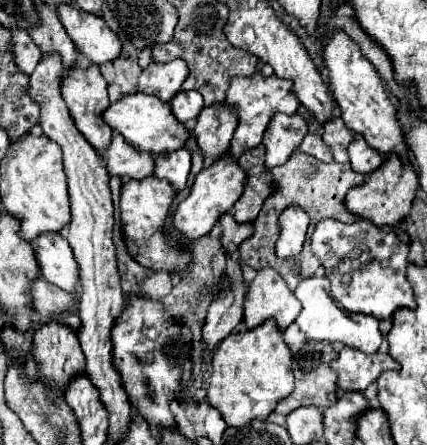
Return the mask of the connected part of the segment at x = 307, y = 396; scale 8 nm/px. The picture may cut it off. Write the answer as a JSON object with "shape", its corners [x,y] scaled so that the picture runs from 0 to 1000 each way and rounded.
{"shape":[[[742,769],[738,791],[738,822],[728,818],[733,791],[724,796],[724,782],[691,796],[691,809],[714,809],[714,836],[700,836],[691,845],[691,876],[644,912],[644,930],[672,935],[705,912],[738,912],[761,921],[789,903],[785,836],[770,831],[770,813],[789,800],[789,791],[770,769]]]}

